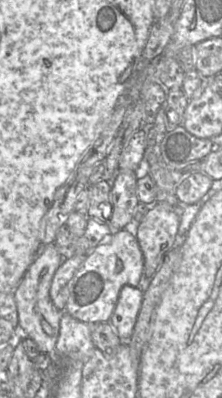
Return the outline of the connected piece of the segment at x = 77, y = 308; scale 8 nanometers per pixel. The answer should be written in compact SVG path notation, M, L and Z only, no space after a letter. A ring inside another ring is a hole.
M126 229L116 230L92 249L69 282L65 311L87 323L109 322L122 287L138 286L144 274L144 257L136 236Z

